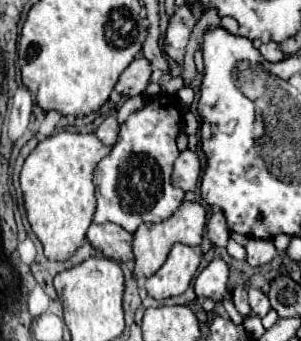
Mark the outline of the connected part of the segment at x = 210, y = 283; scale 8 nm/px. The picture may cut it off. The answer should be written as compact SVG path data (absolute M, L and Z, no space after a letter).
M215 258L195 278L195 286L193 286L195 294L197 298L211 298L215 302L223 302L230 319L235 324L243 324L244 317L237 312L232 300L229 300L227 278L229 278L229 266L221 258Z

